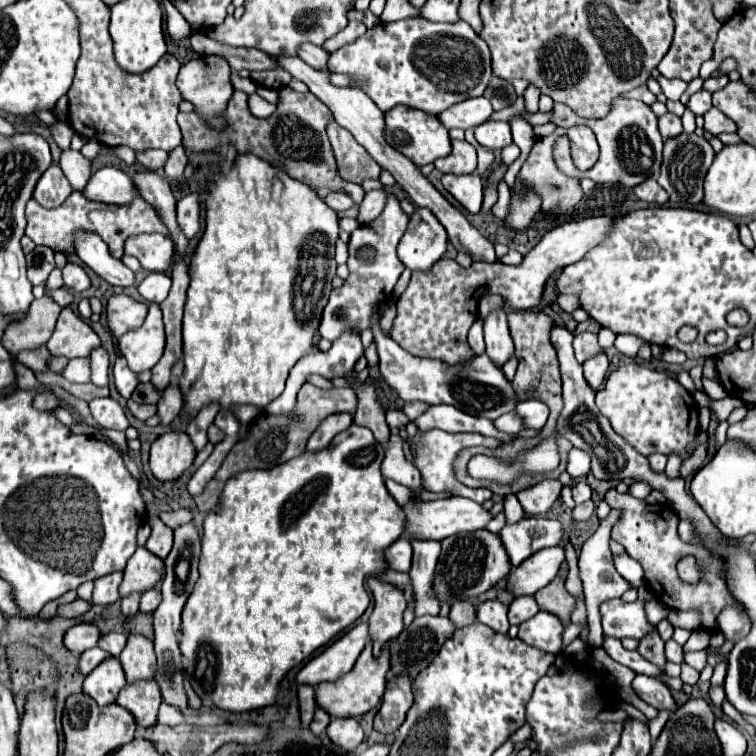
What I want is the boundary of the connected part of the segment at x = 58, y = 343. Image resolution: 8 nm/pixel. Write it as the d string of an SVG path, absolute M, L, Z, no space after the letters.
M65 307L59 315L57 327L47 343L53 355L63 355L67 359L73 357L87 357L91 349L99 347L101 341L91 325L81 319L71 307Z

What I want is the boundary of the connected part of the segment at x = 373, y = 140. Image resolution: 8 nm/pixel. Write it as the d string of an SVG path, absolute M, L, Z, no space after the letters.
M277 57L279 65L289 71L295 79L303 81L309 91L313 95L317 95L317 99L321 99L333 113L335 121L345 127L355 139L357 143L361 143L369 155L373 155L373 159L387 171L391 171L391 175L395 177L395 181L411 195L411 201L417 205L417 207L427 207L445 227L447 235L449 235L449 241L459 249L459 251L465 251L471 255L473 261L497 261L497 255L495 255L495 249L493 249L493 243L489 239L485 239L465 217L461 211L457 211L429 181L427 177L421 175L419 167L411 161L411 159L405 159L405 155L401 155L397 149L393 149L387 141L385 141L385 121L383 121L383 111L375 107L375 103L359 89L353 89L353 87L335 87L329 83L329 75L327 71L317 71L313 67L309 67L305 61L301 61L299 57Z

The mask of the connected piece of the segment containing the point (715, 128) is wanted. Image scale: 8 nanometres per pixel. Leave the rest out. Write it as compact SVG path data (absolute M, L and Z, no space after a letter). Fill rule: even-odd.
M711 109L705 113L705 131L711 135L721 135L721 133L737 133L737 125L725 117L719 109Z

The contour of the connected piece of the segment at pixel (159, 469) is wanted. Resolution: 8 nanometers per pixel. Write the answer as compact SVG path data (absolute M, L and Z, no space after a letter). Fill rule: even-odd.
M169 431L151 443L151 473L159 481L177 481L191 467L195 453L187 433Z

